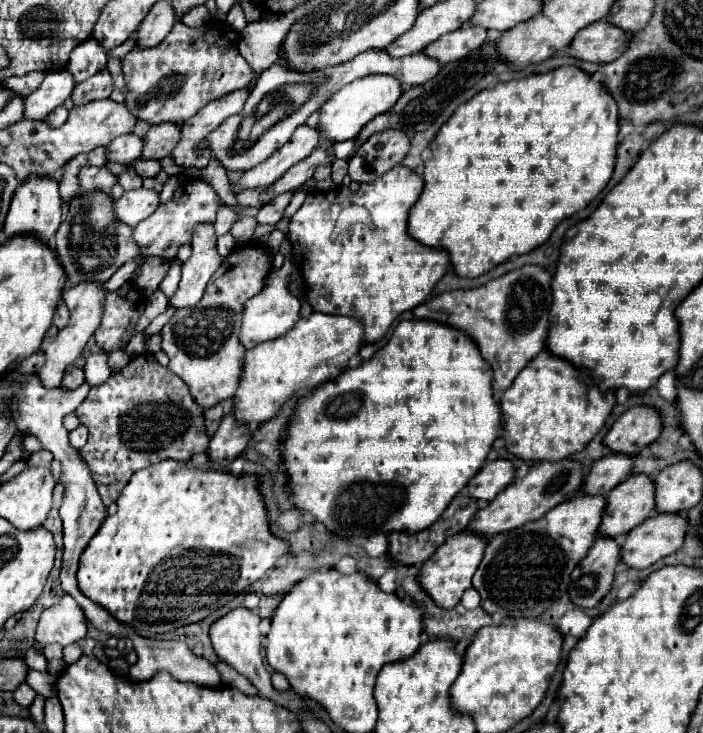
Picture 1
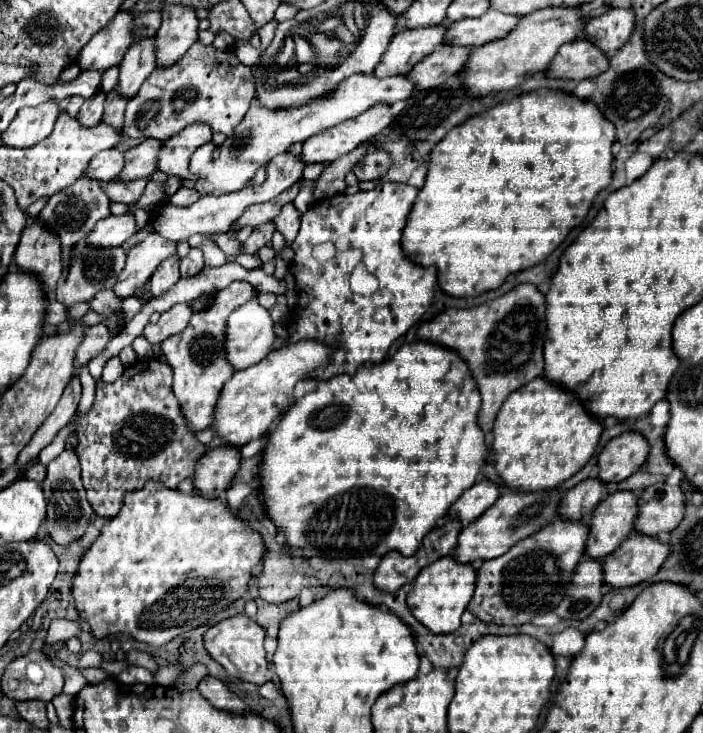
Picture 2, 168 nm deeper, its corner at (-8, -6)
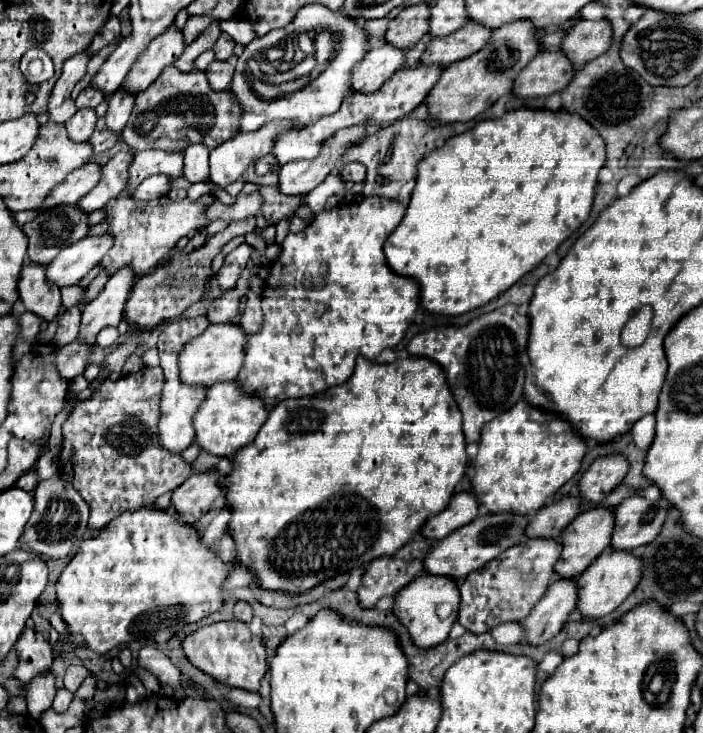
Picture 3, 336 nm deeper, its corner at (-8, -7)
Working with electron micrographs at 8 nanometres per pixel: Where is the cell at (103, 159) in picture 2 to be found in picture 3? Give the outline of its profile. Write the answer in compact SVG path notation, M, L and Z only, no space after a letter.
M86 162L84 166L80 166L78 170L68 174L66 182L56 186L56 190L52 190L52 194L48 194L48 198L40 210L48 210L58 204L76 204L84 194L88 194L88 190L92 190L92 186L96 186L96 182L100 182L100 166L102 164Z

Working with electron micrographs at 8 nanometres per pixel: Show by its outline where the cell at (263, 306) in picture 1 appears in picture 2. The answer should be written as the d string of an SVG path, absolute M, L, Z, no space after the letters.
M250 299L248 303L234 309L226 319L226 341L224 351L226 359L232 365L234 371L242 371L250 365L256 365L270 353L270 345L276 341L274 335L274 321L270 319L270 313L258 303L258 299Z

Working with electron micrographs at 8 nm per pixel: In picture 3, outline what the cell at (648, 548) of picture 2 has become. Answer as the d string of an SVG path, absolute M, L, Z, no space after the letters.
M606 550L578 576L578 610L584 618L602 618L616 610L626 600L626 596L638 586L638 582L640 558L634 558L630 550Z

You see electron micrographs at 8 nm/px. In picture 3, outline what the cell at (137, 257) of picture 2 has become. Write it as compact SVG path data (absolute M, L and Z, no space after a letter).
M122 266L106 282L102 292L82 308L82 328L78 340L92 344L104 326L118 326L118 322L124 318L124 306L136 278L138 276L132 266Z

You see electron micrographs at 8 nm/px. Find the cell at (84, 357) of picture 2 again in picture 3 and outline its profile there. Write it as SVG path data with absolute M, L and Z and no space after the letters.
M80 340L58 348L56 366L58 366L60 376L66 380L80 376L88 364L92 352L94 352L94 346L88 346L86 342L80 342Z

